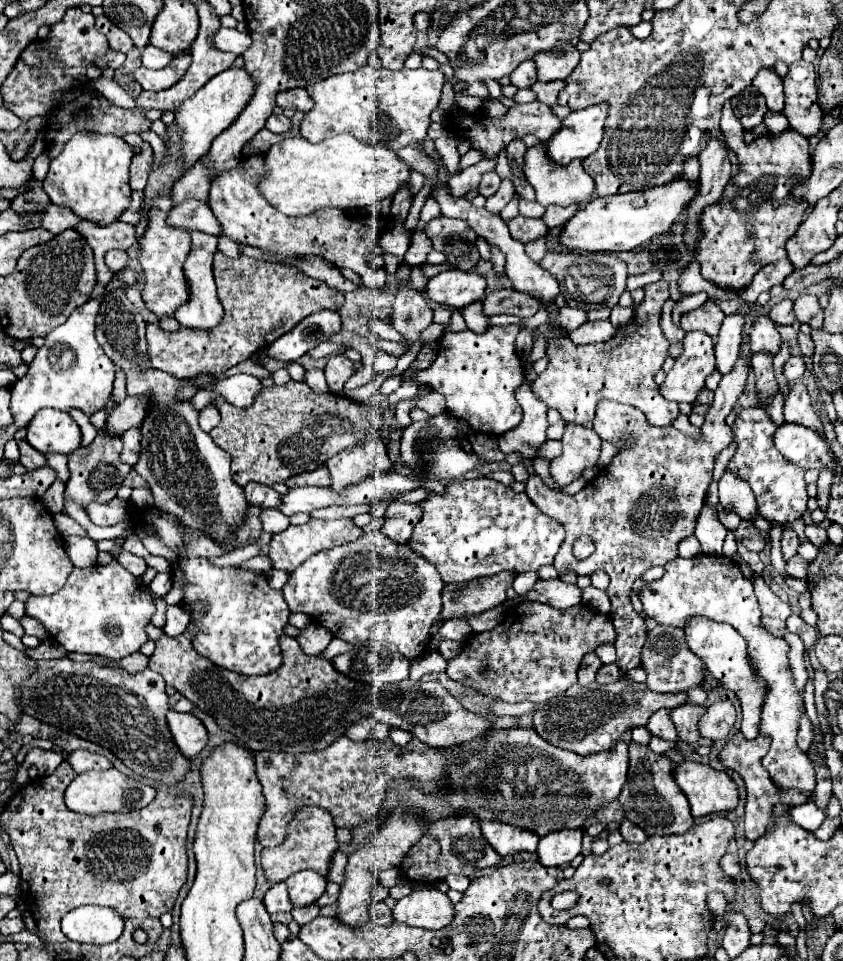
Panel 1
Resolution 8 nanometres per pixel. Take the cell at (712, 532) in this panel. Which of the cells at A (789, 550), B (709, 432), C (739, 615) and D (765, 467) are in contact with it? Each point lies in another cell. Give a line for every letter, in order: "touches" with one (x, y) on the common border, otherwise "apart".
A: apart
B: touches (697, 518)
C: touches (712, 555)
D: apart

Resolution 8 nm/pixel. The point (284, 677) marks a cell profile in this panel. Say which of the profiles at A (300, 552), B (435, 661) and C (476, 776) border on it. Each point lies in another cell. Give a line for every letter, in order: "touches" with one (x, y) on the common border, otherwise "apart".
A: apart
B: touches (419, 678)
C: touches (299, 752)

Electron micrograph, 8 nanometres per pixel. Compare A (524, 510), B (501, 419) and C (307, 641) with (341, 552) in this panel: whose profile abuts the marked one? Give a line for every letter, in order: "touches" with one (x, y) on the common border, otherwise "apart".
A: touches (428, 562)
B: apart
C: touches (324, 627)

